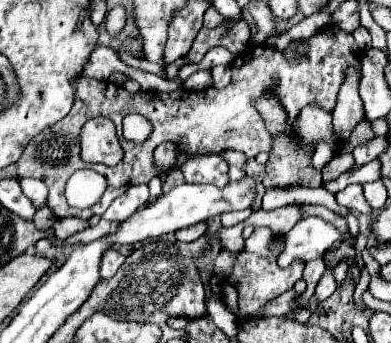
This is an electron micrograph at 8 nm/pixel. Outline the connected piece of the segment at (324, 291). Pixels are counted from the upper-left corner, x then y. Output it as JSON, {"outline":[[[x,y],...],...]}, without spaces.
{"outline":[[[327,267],[327,269],[325,269],[325,273],[323,273],[323,277],[321,277],[321,279],[319,279],[319,283],[317,283],[315,297],[317,297],[319,301],[327,299],[327,297],[329,297],[329,295],[335,291],[335,287],[337,287],[337,281],[335,281],[335,275],[333,275],[333,271],[335,271],[335,269]]]}

